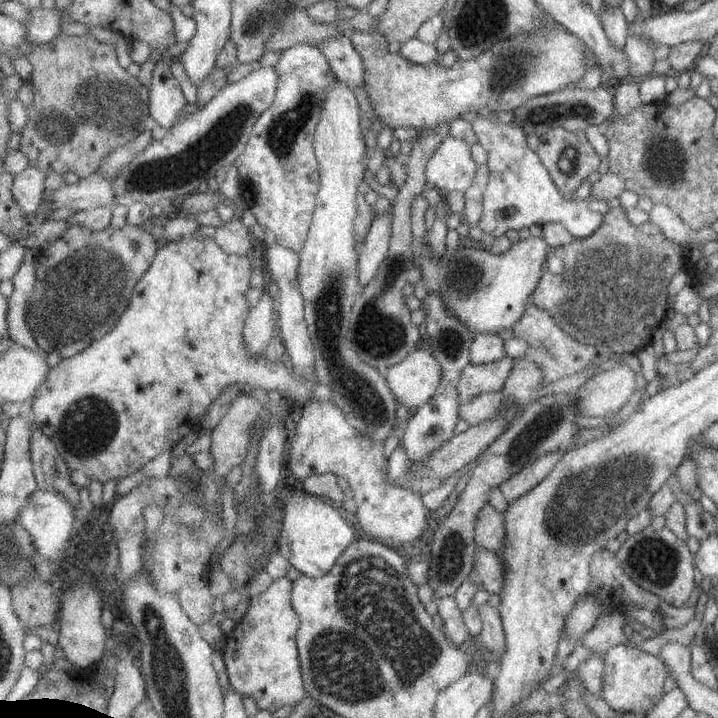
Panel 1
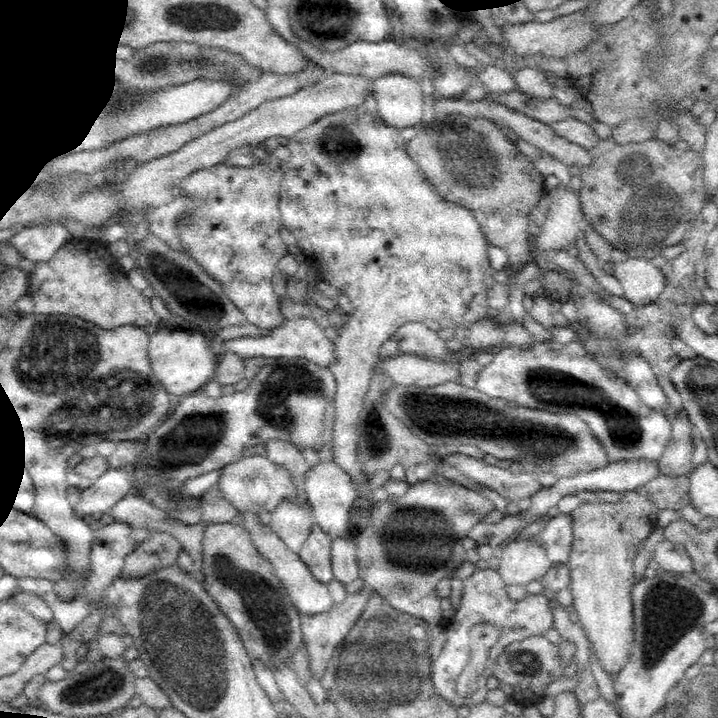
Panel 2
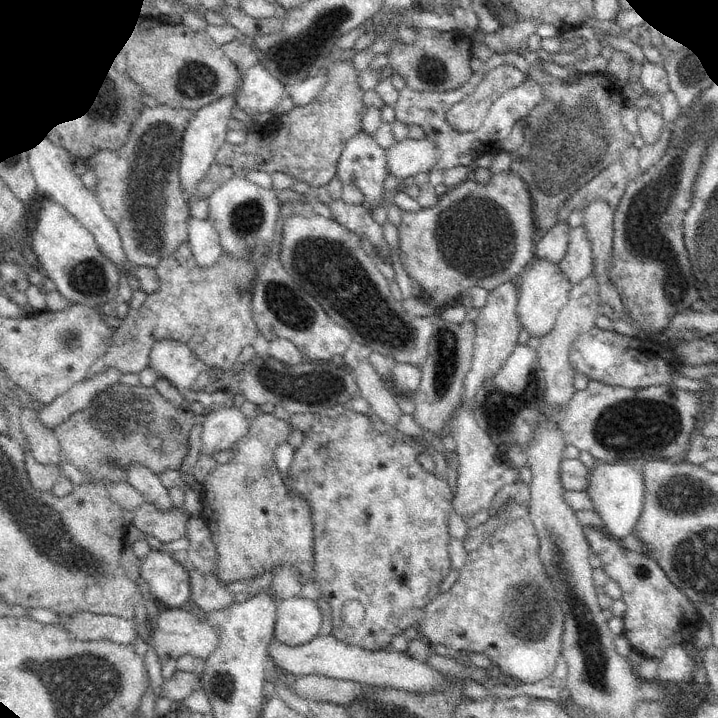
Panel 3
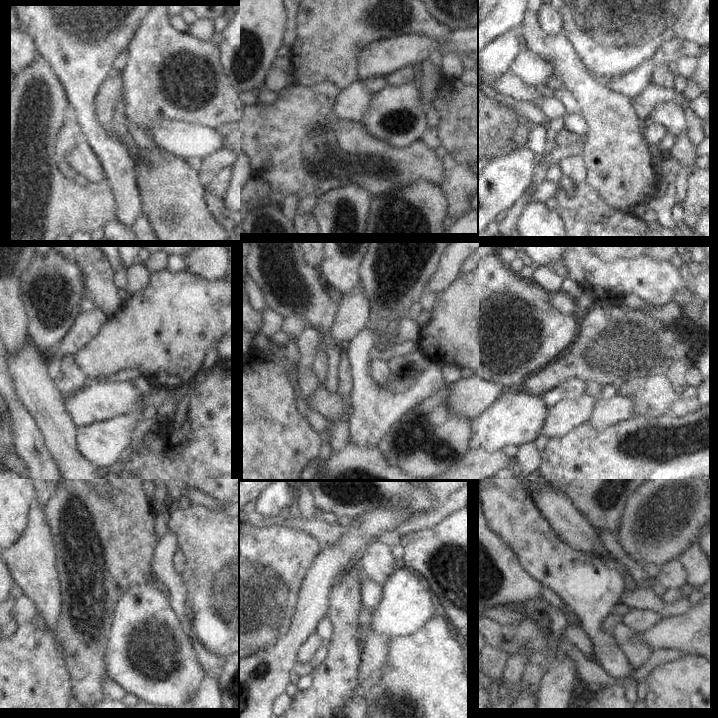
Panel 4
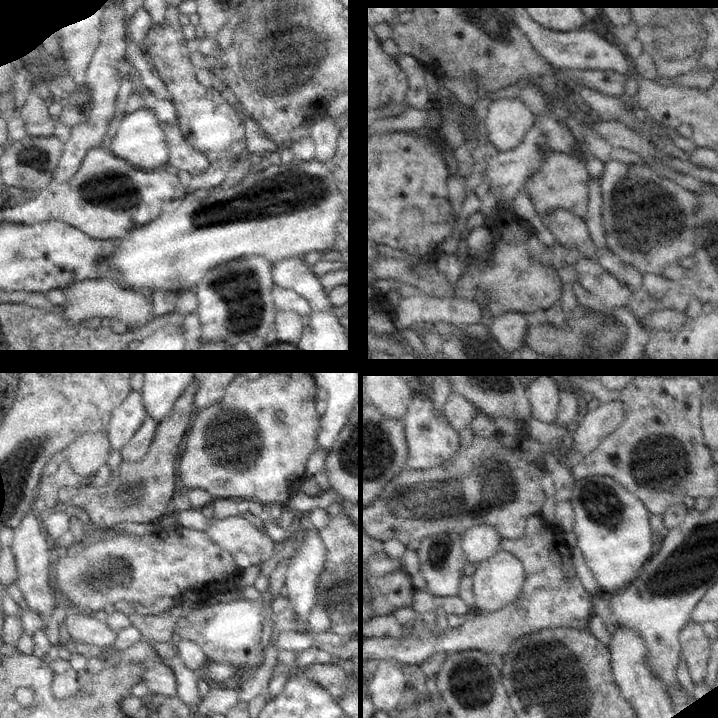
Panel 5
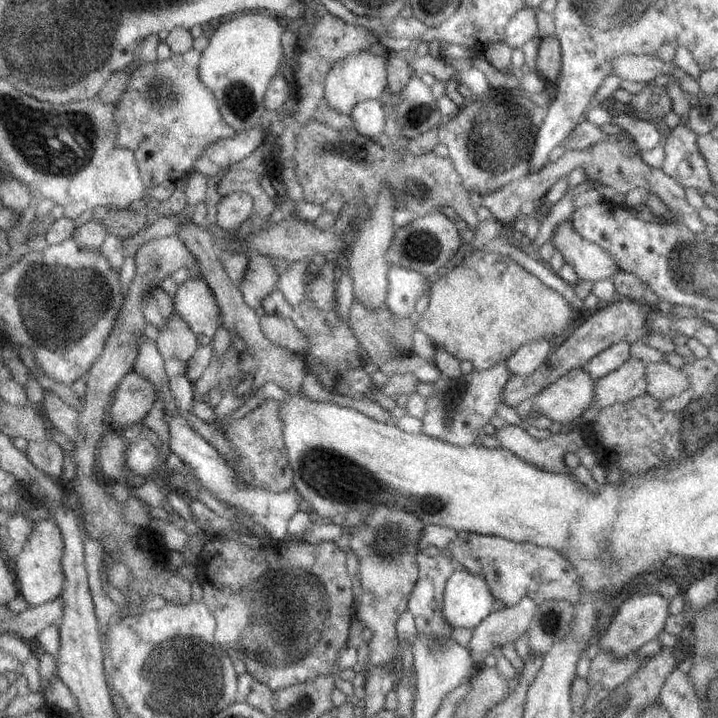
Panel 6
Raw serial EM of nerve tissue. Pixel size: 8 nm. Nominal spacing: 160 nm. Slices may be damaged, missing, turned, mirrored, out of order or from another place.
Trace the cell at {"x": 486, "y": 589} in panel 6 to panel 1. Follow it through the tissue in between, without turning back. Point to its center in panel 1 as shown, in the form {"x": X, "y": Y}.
{"x": 315, "y": 534}

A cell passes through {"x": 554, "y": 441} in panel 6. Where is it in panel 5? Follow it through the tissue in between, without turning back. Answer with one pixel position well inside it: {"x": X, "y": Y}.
{"x": 86, "y": 299}

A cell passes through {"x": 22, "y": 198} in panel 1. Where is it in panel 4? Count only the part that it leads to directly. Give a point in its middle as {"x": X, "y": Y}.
{"x": 98, "y": 270}

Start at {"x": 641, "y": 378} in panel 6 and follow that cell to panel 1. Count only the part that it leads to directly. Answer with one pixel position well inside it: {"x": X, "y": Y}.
{"x": 476, "y": 379}

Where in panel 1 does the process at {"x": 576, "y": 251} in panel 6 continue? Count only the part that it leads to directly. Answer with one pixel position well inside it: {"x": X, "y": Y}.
{"x": 452, "y": 170}

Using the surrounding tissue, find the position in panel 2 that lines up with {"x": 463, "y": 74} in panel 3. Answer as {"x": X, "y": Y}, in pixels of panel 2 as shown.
{"x": 504, "y": 673}

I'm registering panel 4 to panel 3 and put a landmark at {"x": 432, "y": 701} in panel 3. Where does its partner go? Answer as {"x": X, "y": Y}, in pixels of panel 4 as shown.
{"x": 126, "y": 575}

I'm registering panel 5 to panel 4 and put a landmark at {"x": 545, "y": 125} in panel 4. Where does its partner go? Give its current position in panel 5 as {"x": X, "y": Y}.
{"x": 308, "y": 626}

